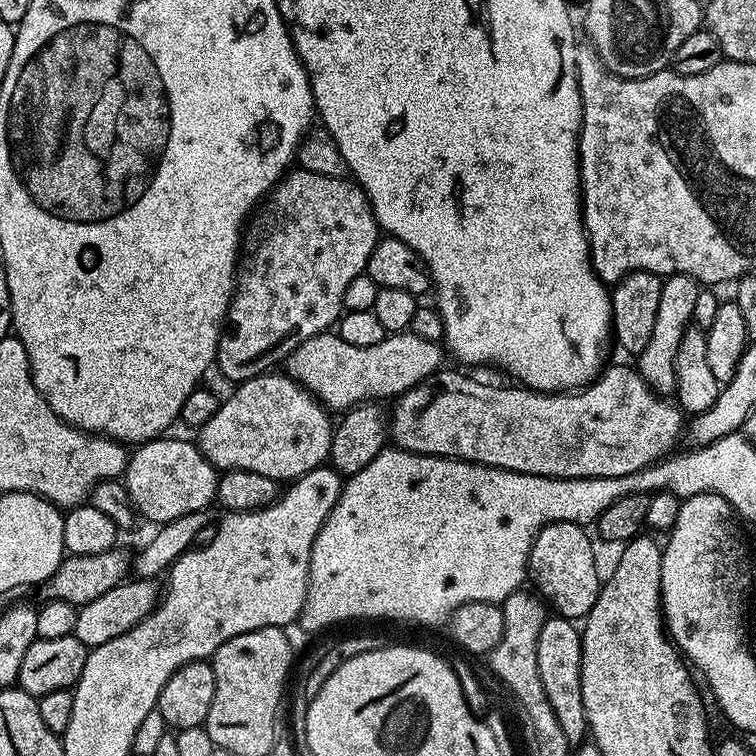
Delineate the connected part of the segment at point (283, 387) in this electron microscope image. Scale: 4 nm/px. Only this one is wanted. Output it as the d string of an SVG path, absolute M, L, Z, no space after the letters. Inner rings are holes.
M269 370L233 388L228 401L224 400L213 417L198 428L199 450L217 470L253 472L277 482L291 482L328 460L333 417L287 374L279 376L276 370Z

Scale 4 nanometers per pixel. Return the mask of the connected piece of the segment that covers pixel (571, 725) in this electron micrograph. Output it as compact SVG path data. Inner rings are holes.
M552 614L545 619L542 634L538 634L538 678L542 678L542 687L546 690L546 698L550 698L550 706L562 726L562 734L566 734L569 746L579 746L585 743L589 735L586 710L582 706L582 642L581 629L571 619Z

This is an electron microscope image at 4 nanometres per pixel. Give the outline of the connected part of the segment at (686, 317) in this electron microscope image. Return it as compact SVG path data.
M669 276L664 280L662 294L658 298L658 318L654 320L654 331L650 334L650 342L646 350L638 354L638 371L641 378L651 386L653 392L672 394L676 390L674 374L674 354L678 354L678 346L682 343L682 334L693 323L692 315L701 285L693 276Z

